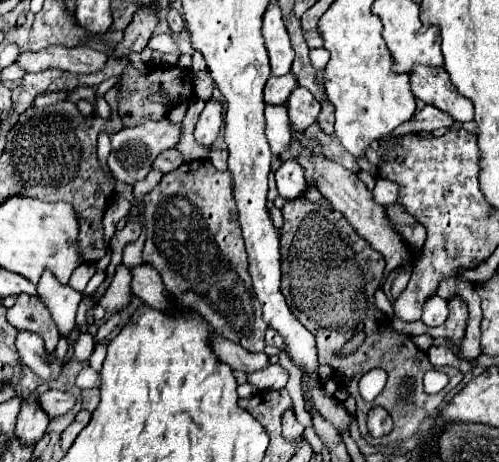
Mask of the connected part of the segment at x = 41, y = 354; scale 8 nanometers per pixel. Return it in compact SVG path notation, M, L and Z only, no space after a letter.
M76 325L76 330L70 335L68 351L64 360L58 360L55 356L46 354L44 346L42 346L42 338L34 332L26 332L26 330L18 330L16 334L16 348L20 354L20 360L30 366L40 378L50 380L56 378L60 374L60 368L73 357L72 342L78 337L80 327Z

